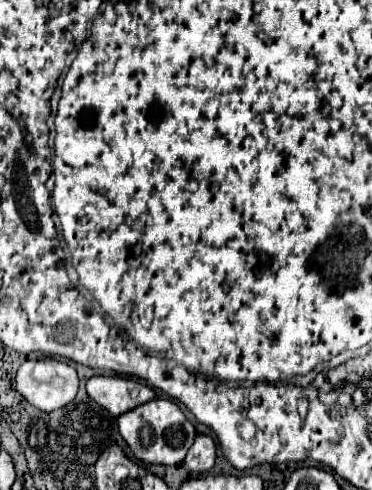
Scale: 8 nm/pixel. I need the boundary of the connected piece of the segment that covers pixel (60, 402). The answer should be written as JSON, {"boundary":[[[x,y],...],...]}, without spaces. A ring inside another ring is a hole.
{"boundary":[[[41,358],[41,360],[27,360],[19,366],[17,376],[15,376],[15,386],[19,394],[35,408],[41,412],[53,412],[65,404],[69,404],[79,388],[79,378],[77,372],[71,364],[55,360],[55,358]]]}

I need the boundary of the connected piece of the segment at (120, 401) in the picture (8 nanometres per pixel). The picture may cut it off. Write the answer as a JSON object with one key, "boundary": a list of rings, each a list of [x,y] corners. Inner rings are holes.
{"boundary":[[[93,376],[87,380],[87,394],[115,418],[155,398],[155,392],[147,384],[123,376]],[[133,388],[139,390],[137,398],[129,396]]]}

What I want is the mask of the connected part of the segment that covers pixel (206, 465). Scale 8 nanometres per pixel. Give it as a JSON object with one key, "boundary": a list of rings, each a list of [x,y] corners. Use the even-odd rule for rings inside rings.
{"boundary":[[[199,434],[193,442],[193,446],[189,448],[189,454],[185,456],[185,466],[191,472],[201,474],[201,472],[207,472],[215,464],[215,458],[217,458],[217,452],[215,452],[213,438]]]}

